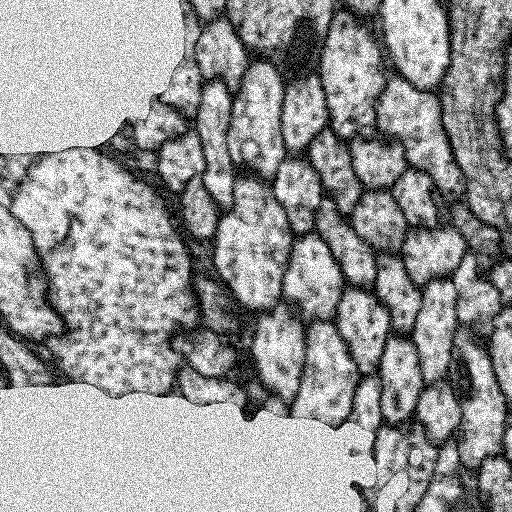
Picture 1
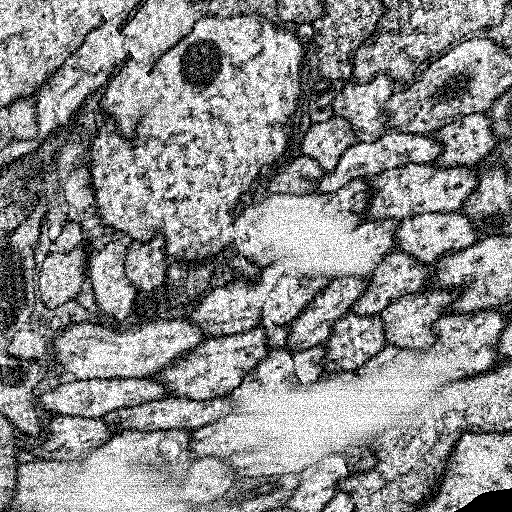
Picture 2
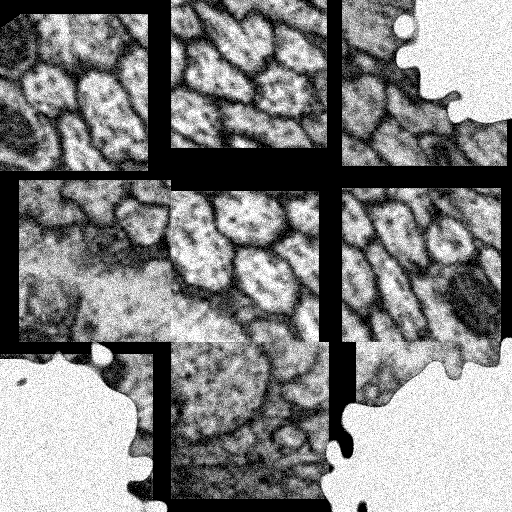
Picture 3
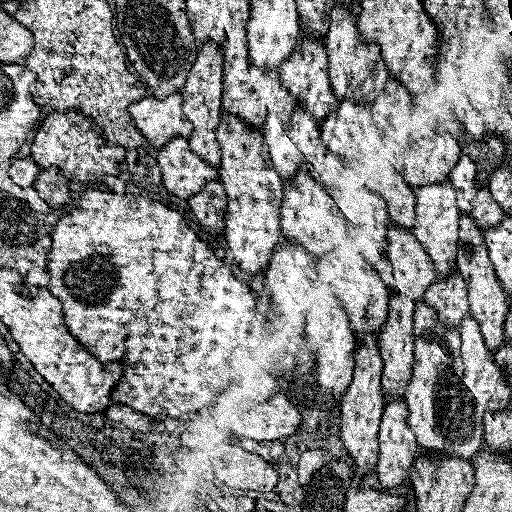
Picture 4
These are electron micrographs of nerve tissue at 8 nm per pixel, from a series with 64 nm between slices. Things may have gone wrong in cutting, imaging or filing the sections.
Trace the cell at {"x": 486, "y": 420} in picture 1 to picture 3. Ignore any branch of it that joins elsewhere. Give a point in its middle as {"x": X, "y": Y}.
{"x": 487, "y": 218}

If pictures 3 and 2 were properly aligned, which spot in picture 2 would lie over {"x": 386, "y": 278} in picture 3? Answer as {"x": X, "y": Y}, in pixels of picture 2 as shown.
{"x": 204, "y": 407}

